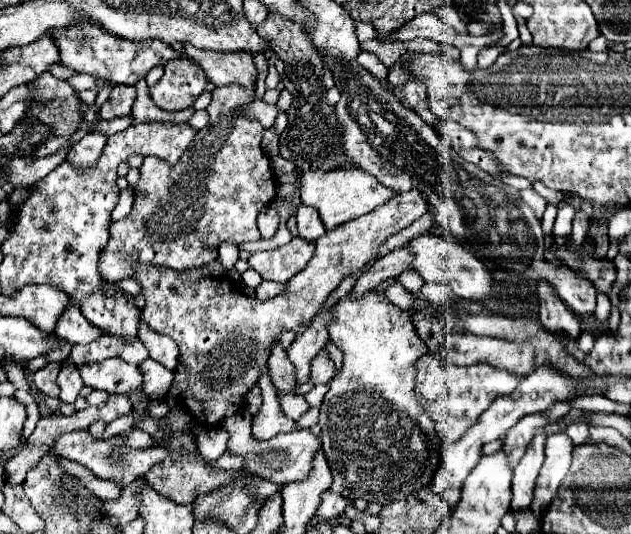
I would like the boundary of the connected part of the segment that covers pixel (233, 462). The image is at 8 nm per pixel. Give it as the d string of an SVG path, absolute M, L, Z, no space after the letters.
M223 454L219 460L209 462L209 464L215 468L221 468L221 470L239 470L239 468L243 468L243 458L233 456L233 454Z

